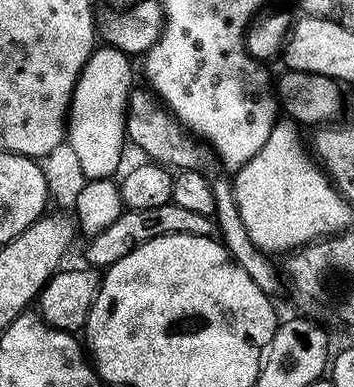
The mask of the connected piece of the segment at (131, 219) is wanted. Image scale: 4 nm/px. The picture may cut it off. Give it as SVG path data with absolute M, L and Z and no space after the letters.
M166 203L154 209L125 209L109 229L103 229L101 233L90 236L87 242L86 266L92 269L106 269L111 267L125 253L133 253L137 245L145 241L153 241L153 237L165 237L166 235L196 235L205 237L213 231L212 216L192 213L190 209L184 209L176 203Z

